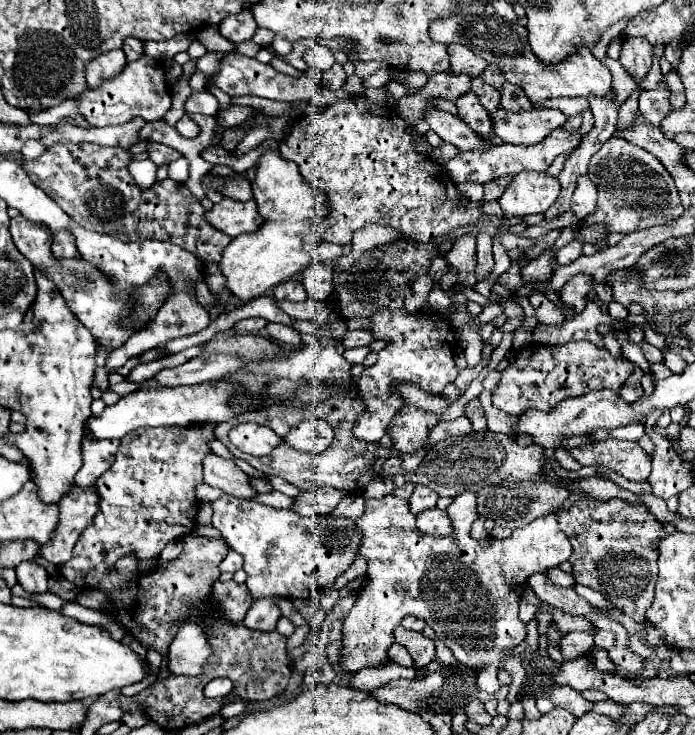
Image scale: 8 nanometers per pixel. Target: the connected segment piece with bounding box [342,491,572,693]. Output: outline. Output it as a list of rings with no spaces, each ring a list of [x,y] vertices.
[[[464,491],[462,495],[457,495],[446,509],[452,519],[454,533],[450,537],[428,537],[416,529],[414,515],[410,513],[404,499],[396,495],[366,499],[366,511],[360,521],[356,521],[356,525],[358,529],[362,529],[360,555],[368,559],[368,585],[362,589],[362,593],[358,593],[356,603],[344,621],[342,663],[346,671],[356,673],[362,667],[384,663],[388,649],[394,643],[392,631],[400,625],[404,615],[416,615],[436,631],[436,635],[446,643],[446,647],[462,665],[478,671],[480,689],[488,693],[496,693],[500,689],[500,683],[496,679],[500,663],[504,661],[504,655],[520,645],[527,635],[526,624],[518,619],[524,583],[530,575],[548,571],[568,561],[568,557],[572,555],[572,545],[568,537],[558,529],[554,513],[536,519],[524,529],[516,529],[508,539],[490,537],[486,541],[476,541],[470,537],[470,525],[479,516],[476,507],[476,493]]]

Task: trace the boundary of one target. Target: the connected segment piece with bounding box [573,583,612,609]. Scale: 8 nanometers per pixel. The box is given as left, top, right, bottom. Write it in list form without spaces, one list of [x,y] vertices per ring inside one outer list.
[[[575,583],[573,586],[575,592],[589,602],[592,606],[600,609],[612,609],[612,605],[602,597],[602,594],[599,591],[593,590],[584,585]]]

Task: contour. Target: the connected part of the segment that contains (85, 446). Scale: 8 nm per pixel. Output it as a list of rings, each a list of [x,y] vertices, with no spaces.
[[[84,431],[84,439],[82,439],[82,467],[76,473],[76,483],[80,483],[82,487],[88,487],[88,483],[96,483],[96,479],[112,465],[114,455],[120,447],[120,439],[104,439],[98,441],[94,437],[90,437],[90,431]]]

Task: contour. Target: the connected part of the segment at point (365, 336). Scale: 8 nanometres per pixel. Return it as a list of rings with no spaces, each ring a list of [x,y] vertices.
[[[358,329],[358,331],[346,331],[346,335],[342,337],[342,345],[344,349],[352,349],[352,347],[362,347],[362,345],[370,345],[372,341],[376,341],[374,333],[368,329]]]

